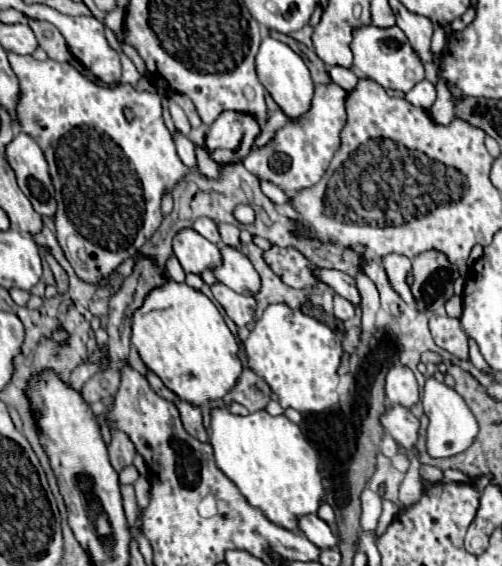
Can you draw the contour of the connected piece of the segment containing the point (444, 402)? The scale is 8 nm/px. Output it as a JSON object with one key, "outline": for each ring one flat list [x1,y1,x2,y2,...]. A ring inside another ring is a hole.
{"outline":[[426,377,426,385,424,385,424,395,422,395,422,403,424,403,424,413,430,419,428,425,428,453,432,457,452,457,458,455,462,451,466,451,474,437,478,435,478,423,474,413,468,409,468,405,464,403,464,399,446,383,438,381,436,377]]}

